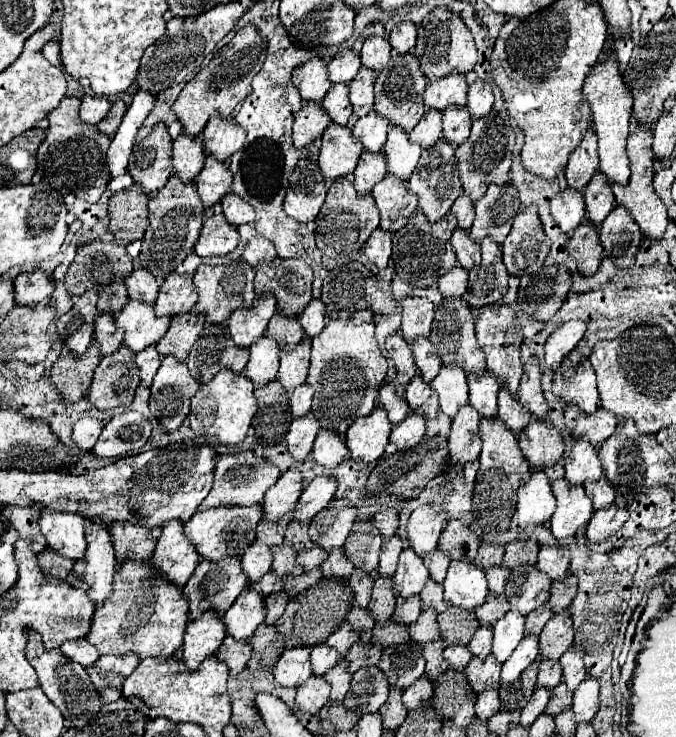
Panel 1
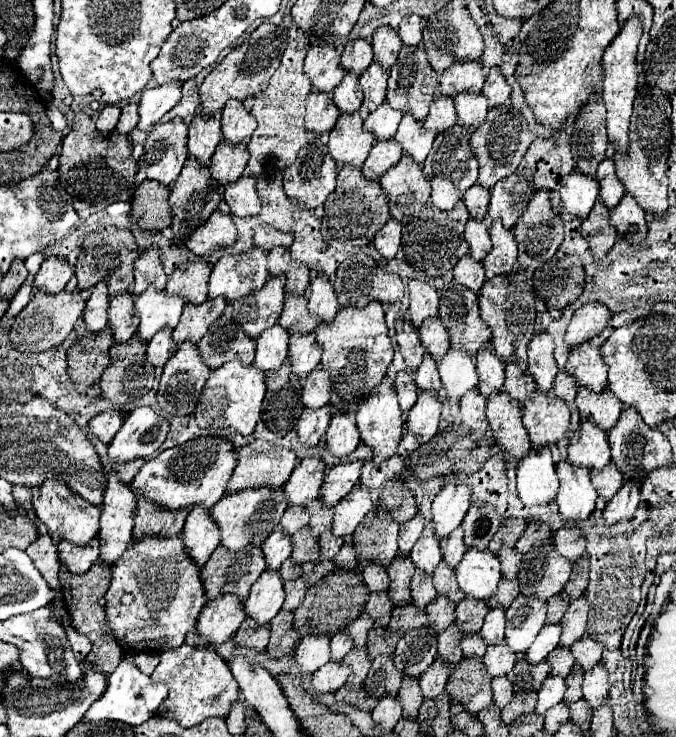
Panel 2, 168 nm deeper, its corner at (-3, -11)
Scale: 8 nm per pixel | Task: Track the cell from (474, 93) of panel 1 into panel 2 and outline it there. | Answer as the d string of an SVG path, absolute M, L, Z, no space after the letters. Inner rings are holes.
M491 68L489 76L485 80L483 86L483 94L489 98L489 106L499 106L499 104L507 104L509 102L509 94L511 94L511 86L507 84L501 68Z

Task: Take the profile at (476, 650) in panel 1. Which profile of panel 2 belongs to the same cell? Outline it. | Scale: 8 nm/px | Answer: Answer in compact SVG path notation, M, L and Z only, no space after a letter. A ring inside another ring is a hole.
M491 608L485 616L485 624L481 628L481 634L487 644L501 644L505 638L505 608Z

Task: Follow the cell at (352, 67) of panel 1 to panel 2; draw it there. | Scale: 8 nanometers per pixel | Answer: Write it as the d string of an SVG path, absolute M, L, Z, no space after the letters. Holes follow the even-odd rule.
M357 38L357 40L349 40L343 56L341 56L341 64L347 72L355 72L361 74L369 64L373 62L373 52L371 52L371 42Z

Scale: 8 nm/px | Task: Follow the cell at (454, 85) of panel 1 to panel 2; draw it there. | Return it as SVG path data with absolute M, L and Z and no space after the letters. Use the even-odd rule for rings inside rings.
M479 60L471 64L453 64L451 68L447 68L447 72L441 74L439 90L445 96L457 96L465 90L479 92L483 88L485 78L487 78L485 66Z

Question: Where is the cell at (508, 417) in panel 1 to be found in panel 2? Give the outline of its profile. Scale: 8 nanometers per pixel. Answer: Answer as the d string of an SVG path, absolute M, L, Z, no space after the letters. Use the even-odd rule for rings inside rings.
M509 360L505 364L503 392L507 392L517 402L525 402L527 396L535 392L535 380L531 380L529 372L519 372L519 364L515 364L515 360Z

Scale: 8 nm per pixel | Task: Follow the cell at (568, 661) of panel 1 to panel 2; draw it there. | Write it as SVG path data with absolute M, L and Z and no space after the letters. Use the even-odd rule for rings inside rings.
M583 636L581 640L577 640L571 646L571 652L575 656L575 662L581 664L583 672L591 670L595 664L599 664L601 660L601 652L603 652L603 644L599 644L597 640L593 640L591 636Z

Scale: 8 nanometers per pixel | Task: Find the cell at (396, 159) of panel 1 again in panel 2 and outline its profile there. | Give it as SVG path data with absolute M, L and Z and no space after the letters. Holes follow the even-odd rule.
M407 112L399 124L395 138L403 144L403 152L421 164L431 150L435 132L423 132L423 124L417 122L415 116L411 116L411 112Z

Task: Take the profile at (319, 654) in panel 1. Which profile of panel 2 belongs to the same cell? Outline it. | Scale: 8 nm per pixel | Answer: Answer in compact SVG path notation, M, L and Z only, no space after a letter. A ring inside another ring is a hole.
M339 630L331 640L331 660L343 660L343 656L353 648L353 638L347 630Z

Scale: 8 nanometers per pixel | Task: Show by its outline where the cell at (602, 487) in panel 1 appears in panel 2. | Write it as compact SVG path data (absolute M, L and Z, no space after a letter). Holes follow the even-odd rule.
M607 464L607 468L599 472L591 472L591 482L597 488L599 496L603 496L605 500L611 500L613 494L623 484L623 474L619 472L619 468L615 468L615 464Z

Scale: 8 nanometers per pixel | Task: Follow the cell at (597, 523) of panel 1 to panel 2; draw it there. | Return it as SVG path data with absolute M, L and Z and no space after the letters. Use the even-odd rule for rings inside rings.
M623 484L619 488L619 492L615 492L615 496L607 502L605 510L603 510L603 518L609 522L609 524L615 524L619 520L629 520L633 516L633 512L637 510L639 506L639 494L641 494L641 488L639 484Z

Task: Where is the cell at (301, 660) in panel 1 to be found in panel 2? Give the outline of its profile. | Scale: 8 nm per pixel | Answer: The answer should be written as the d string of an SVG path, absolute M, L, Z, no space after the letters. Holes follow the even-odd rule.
M309 634L301 640L295 652L295 660L301 666L301 674L313 674L323 664L331 660L331 636L329 634Z

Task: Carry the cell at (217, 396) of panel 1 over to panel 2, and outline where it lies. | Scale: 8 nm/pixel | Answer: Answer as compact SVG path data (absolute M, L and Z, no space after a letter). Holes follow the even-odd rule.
M229 360L221 368L213 370L203 386L195 412L211 412L211 414L195 414L199 428L229 428L237 430L243 436L249 436L255 430L255 424L261 416L265 396L265 372L259 372L253 364L245 366L241 360Z

